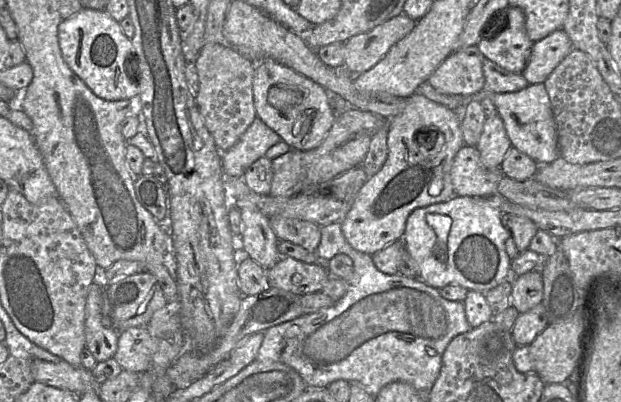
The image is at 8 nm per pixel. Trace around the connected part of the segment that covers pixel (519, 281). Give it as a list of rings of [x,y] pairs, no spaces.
[[[539,269],[512,278],[511,306],[519,313],[532,309],[542,298],[543,278]]]

